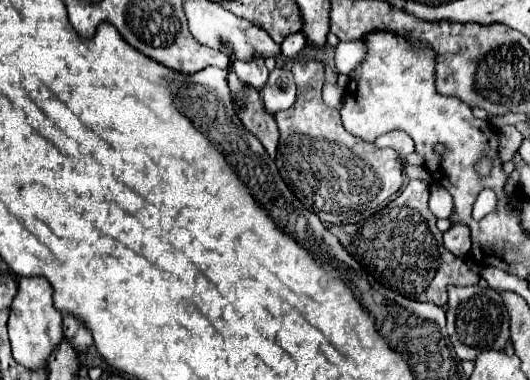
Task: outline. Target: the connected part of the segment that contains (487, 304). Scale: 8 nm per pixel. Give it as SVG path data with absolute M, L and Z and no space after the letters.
M449 287L447 301L447 333L461 361L475 361L481 351L505 351L511 341L509 315L505 319L505 303L501 293L481 287Z

